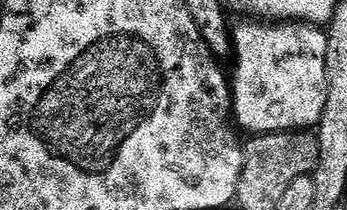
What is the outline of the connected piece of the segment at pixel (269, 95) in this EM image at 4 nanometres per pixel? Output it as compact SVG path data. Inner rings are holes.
M248 19L245 25L232 29L232 47L236 57L236 70L230 73L230 88L232 90L232 111L234 121L241 130L249 129L249 134L263 135L265 133L287 133L289 131L304 131L320 123L320 116L328 102L328 80L326 79L326 47L328 34L321 26L309 25L302 21L286 21L283 23L265 24L260 19Z

